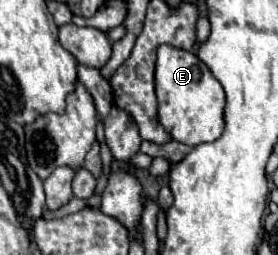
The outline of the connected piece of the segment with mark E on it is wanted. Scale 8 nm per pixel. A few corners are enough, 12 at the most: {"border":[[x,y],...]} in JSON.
{"border":[[160,46],[158,120],[198,146],[224,130],[224,92],[188,50]]}

